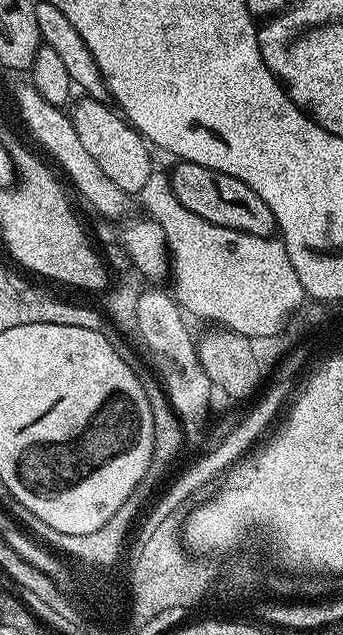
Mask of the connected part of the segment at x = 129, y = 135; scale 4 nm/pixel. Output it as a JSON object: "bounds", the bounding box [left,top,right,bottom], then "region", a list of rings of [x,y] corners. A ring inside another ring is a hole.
{"bounds":[69,96,153,196],"region":[[[86,96],[80,99],[80,102],[76,101],[69,110],[71,123],[77,132],[77,140],[81,140],[85,152],[89,152],[89,156],[97,160],[101,172],[105,172],[105,176],[109,176],[109,180],[113,180],[117,188],[132,196],[138,195],[139,190],[145,188],[145,180],[149,180],[153,172],[150,154],[152,151],[148,143],[122,113],[116,112],[108,103],[98,102]]]}

